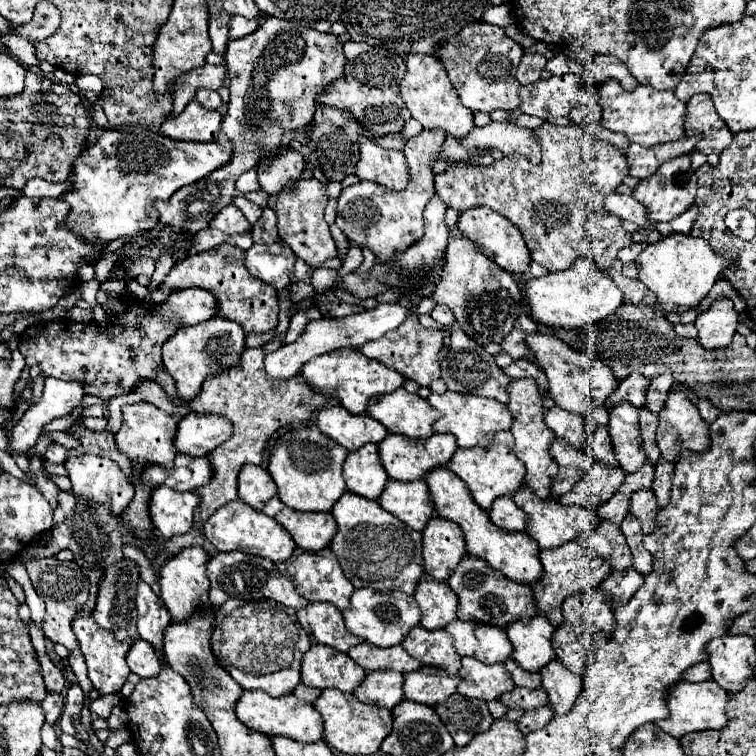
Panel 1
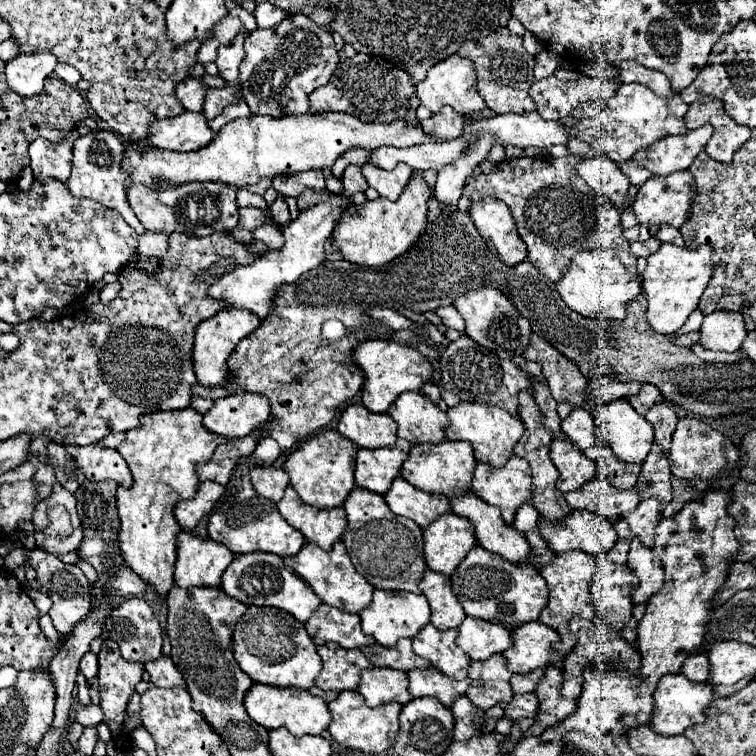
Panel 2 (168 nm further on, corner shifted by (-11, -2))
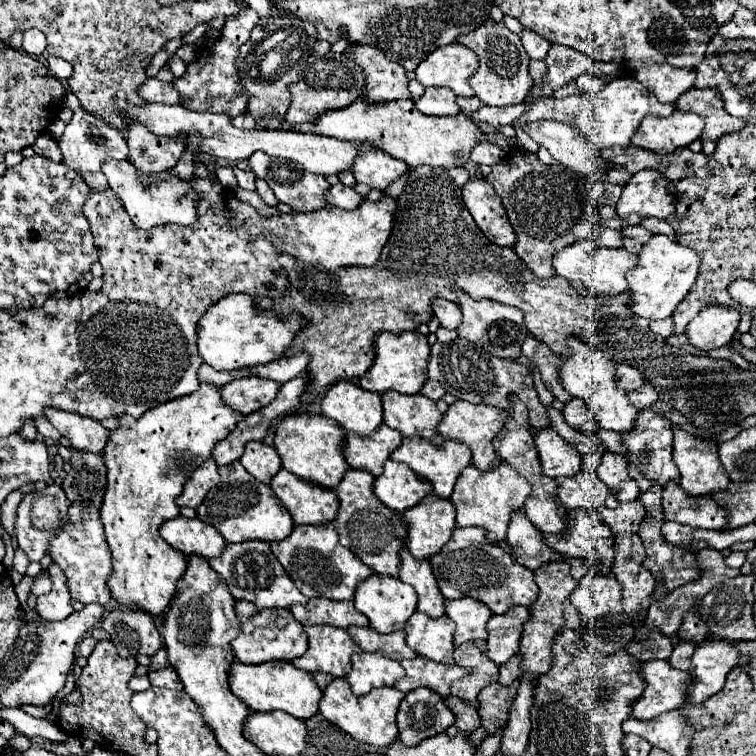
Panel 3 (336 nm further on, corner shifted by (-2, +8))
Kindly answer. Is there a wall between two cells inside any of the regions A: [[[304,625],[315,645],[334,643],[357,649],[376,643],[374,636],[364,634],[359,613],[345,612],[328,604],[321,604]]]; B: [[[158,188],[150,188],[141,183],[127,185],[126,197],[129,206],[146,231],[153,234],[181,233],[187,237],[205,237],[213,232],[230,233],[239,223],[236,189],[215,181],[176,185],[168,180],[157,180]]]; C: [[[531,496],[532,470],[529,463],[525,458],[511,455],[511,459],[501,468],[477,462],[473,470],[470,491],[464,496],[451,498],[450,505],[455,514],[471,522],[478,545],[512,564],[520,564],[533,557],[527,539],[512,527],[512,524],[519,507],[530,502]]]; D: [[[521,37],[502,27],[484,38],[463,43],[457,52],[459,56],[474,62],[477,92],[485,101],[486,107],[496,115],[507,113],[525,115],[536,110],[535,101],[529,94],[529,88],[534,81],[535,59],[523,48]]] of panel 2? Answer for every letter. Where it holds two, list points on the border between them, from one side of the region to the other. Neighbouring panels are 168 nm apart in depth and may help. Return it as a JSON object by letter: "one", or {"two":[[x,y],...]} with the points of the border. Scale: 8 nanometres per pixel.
{"A":"one","B":"one","C":{"two":[[469,491],[484,502],[494,505],[502,519],[511,525]]},"D":"one"}

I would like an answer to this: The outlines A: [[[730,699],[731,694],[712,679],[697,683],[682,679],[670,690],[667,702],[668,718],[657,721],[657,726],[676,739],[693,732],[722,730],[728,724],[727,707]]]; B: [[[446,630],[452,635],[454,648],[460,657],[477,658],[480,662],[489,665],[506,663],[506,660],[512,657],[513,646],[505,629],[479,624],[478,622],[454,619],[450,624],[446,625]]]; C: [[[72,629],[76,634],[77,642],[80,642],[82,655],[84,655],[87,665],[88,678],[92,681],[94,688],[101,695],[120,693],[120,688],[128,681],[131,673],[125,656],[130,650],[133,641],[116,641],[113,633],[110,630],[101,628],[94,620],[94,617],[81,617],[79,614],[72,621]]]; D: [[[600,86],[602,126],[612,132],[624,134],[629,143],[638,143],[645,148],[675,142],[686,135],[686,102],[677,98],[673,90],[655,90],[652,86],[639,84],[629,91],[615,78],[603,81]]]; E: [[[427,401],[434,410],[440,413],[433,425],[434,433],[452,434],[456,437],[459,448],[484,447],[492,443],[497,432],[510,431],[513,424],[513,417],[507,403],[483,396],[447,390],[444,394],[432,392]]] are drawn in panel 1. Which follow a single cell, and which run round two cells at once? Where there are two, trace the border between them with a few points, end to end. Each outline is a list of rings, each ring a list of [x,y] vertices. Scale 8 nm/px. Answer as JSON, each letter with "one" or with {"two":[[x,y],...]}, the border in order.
{"A":"one","B":"one","C":"one","D":"one","E":"one"}

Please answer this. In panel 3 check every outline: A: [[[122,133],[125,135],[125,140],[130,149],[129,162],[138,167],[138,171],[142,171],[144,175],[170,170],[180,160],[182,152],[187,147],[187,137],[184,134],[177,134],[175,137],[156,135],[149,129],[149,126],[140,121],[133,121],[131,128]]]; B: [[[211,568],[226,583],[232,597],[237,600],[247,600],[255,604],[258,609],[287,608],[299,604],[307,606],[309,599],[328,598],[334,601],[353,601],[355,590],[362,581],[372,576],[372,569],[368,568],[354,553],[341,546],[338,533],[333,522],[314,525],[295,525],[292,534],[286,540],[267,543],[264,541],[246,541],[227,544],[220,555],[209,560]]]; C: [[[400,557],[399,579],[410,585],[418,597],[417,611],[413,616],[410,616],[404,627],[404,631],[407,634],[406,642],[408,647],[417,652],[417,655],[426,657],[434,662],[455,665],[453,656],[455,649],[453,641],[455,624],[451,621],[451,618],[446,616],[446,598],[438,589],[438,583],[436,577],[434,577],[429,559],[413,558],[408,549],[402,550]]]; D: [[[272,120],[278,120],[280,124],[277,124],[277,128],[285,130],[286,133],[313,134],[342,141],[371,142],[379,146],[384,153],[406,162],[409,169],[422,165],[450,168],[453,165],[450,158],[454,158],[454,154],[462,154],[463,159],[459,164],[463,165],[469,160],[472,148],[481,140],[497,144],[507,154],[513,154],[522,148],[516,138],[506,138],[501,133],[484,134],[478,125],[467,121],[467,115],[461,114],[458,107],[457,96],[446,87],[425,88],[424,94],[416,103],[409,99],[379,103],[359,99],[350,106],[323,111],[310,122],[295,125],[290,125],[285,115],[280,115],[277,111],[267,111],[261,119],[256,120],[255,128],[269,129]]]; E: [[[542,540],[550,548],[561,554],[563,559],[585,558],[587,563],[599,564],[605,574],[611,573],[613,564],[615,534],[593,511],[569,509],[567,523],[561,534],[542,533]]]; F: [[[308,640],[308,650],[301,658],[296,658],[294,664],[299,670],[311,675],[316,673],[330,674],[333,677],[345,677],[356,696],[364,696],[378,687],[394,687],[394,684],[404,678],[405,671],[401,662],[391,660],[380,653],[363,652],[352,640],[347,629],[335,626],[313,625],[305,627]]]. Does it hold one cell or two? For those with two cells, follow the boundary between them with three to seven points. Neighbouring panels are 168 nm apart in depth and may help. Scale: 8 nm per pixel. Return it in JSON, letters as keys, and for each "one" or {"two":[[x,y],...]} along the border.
{"A":"one","B":{"two":[[270,543],[271,552],[279,561],[285,573],[308,599]]},"C":{"two":[[417,611],[432,617],[445,615]]},"D":{"two":[[415,103],[415,107],[426,115],[454,116],[458,113],[460,114]]},"E":"one","F":{"two":[[362,652],[356,653],[351,658],[351,667],[345,674],[345,677]]}}

